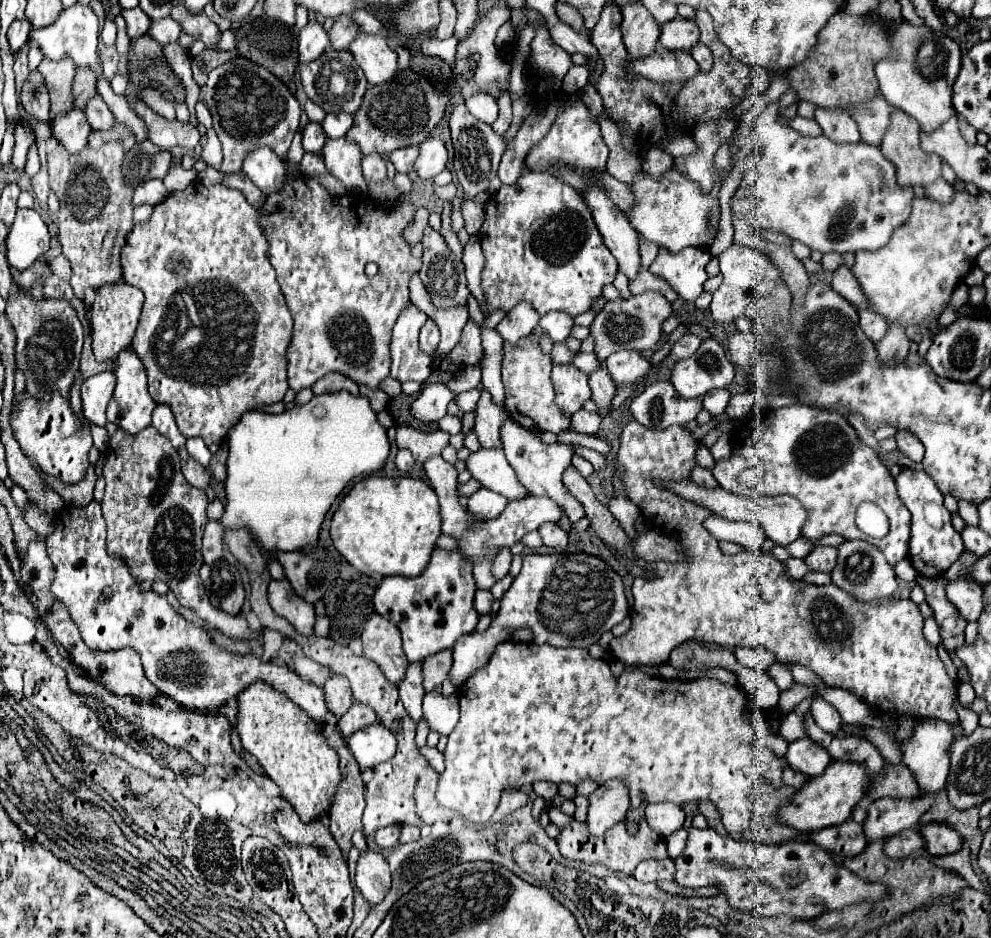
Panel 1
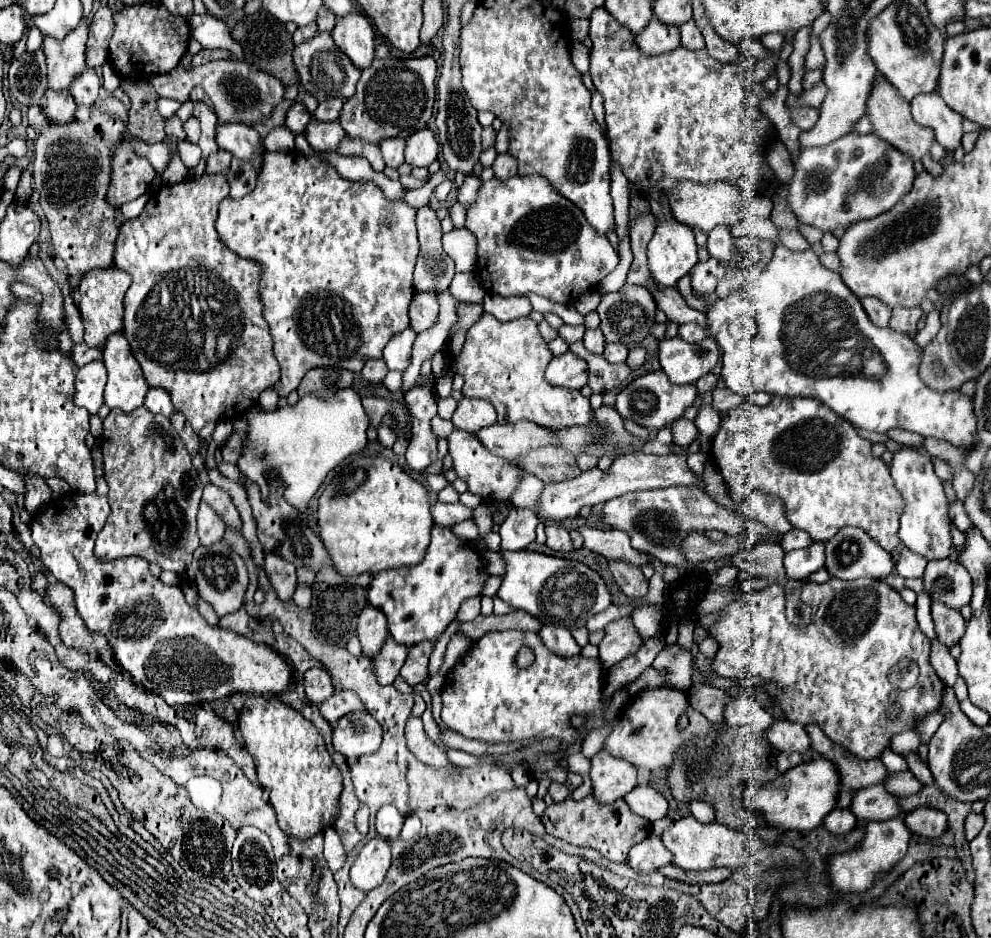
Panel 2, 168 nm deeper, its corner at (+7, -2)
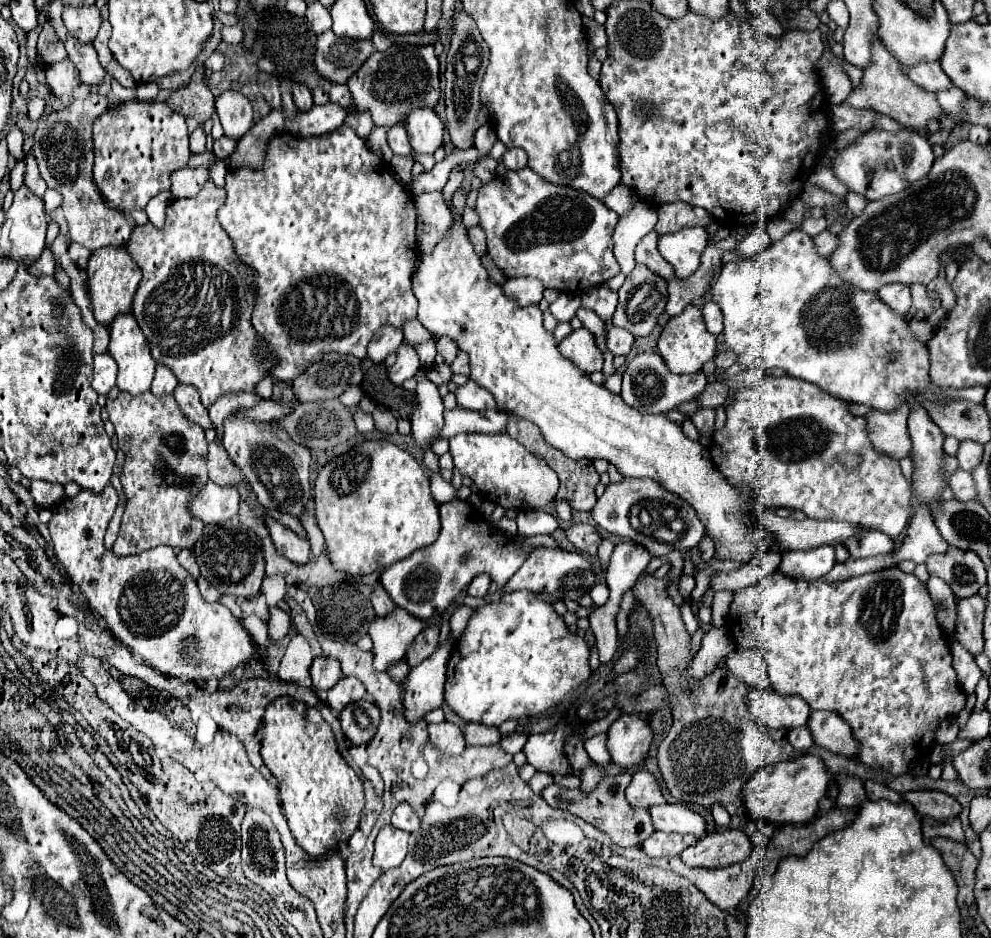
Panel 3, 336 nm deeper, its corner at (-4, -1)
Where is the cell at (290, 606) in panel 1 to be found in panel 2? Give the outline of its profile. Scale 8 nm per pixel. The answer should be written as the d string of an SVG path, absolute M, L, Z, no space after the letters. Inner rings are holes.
M265 554L265 572L279 600L291 602L295 588L297 588L295 568L291 568L291 564L283 564L283 560L279 560L277 556Z

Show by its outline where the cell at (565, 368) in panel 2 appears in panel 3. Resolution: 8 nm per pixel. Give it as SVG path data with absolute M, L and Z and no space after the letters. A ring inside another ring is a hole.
M574 329L568 337L564 337L558 343L558 349L562 355L568 355L568 359L572 359L584 373L602 371L604 355L598 351L594 335L588 329Z

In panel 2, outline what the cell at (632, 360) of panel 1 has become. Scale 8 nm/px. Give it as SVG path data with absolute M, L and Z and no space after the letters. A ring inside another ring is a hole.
M607 344L603 356L605 356L605 360L609 360L613 364L625 362L627 360L627 346L625 344Z

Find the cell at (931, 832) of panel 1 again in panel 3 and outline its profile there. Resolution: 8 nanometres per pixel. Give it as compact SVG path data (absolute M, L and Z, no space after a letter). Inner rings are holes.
M908 791L902 795L904 801L912 803L912 807L922 817L930 817L936 821L946 821L948 817L956 817L960 813L960 803L942 791Z

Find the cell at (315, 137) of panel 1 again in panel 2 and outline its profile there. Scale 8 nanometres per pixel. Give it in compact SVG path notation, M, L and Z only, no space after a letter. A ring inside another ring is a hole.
M295 104L295 106L287 112L287 122L285 122L285 126L287 126L293 134L303 134L309 122L311 122L311 114L307 112L307 108L303 108L303 104Z

